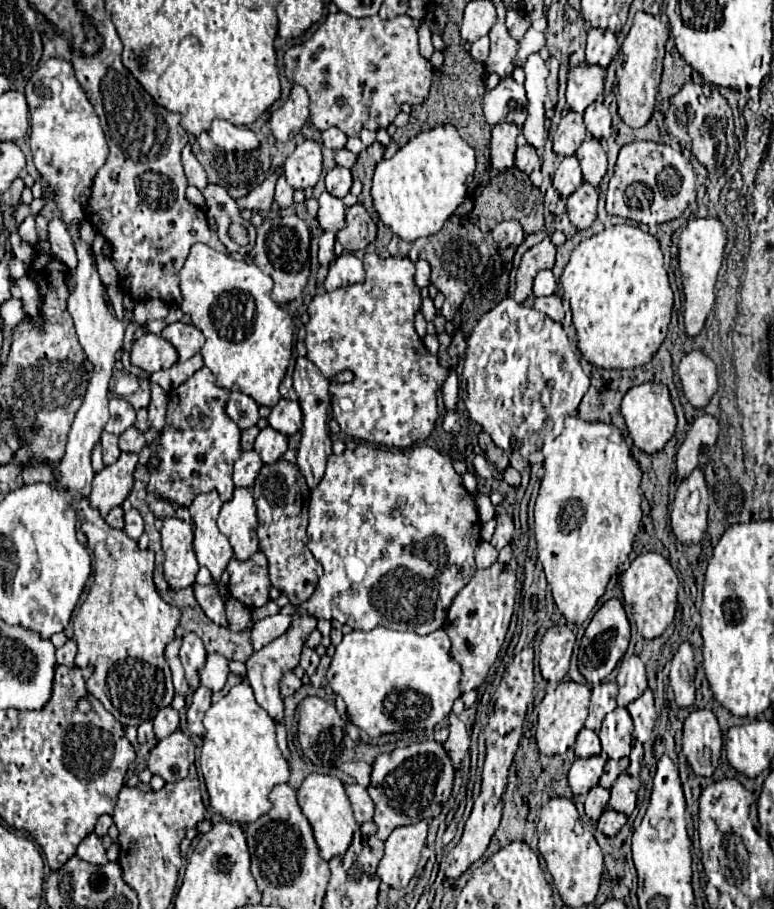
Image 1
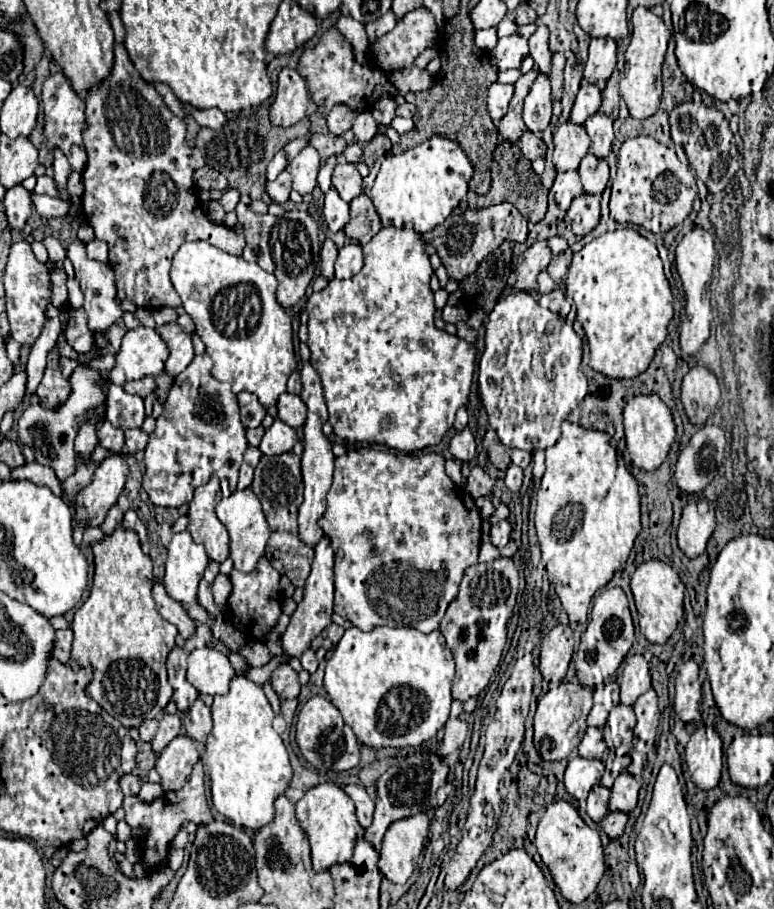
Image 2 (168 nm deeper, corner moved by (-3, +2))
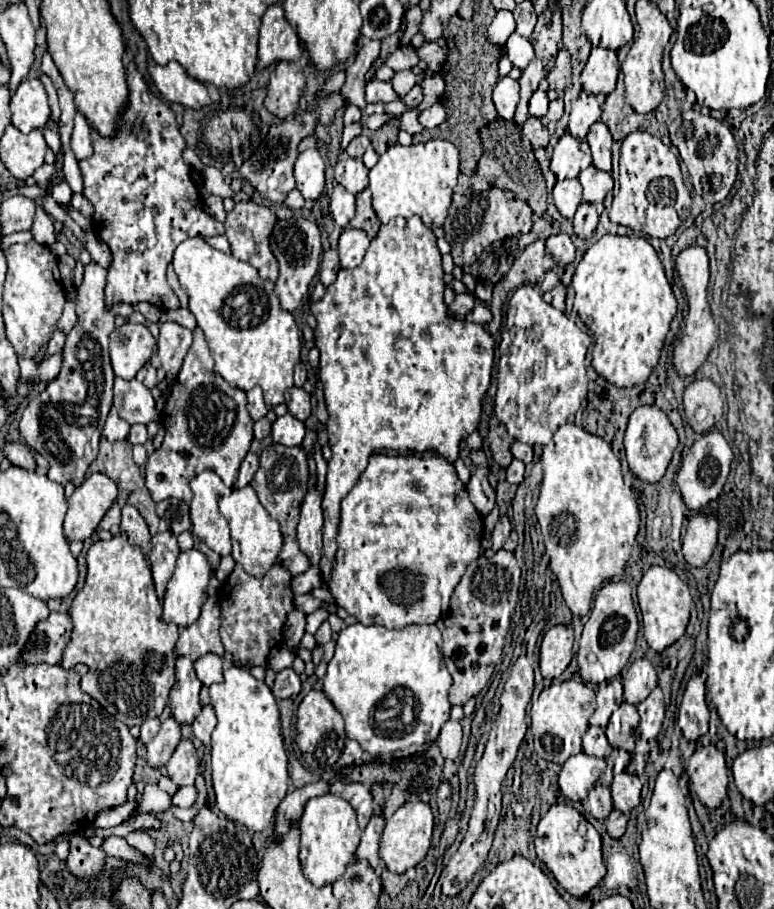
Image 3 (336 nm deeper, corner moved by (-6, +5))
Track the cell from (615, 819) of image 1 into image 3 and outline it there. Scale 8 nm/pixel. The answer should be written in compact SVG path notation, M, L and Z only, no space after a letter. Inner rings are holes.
M613 810L605 820L605 828L607 828L611 838L621 838L625 834L625 828L627 828L627 816L621 814L619 810Z

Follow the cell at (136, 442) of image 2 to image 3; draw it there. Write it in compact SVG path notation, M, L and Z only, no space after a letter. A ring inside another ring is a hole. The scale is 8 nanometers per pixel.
M133 424L127 440L131 444L145 444L147 442L147 428L145 428L145 424Z

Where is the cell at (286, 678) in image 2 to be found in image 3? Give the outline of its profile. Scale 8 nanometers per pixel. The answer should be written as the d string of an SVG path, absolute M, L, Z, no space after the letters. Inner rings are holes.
M285 668L277 674L275 678L275 684L273 684L273 696L277 700L283 700L283 698L295 698L301 690L301 680L299 676L295 674L293 668Z

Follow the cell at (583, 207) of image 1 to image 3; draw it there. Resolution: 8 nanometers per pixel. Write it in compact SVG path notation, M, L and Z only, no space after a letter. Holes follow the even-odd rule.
M581 204L575 212L573 218L573 228L575 228L575 236L577 238L591 238L595 228L597 228L597 206L589 206L589 204Z

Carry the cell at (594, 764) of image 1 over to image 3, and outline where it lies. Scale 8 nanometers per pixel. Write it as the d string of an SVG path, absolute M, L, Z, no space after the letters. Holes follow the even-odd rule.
M585 752L569 758L559 772L559 790L571 802L583 802L587 798L587 790L597 782L597 778L605 772L605 760L587 756Z

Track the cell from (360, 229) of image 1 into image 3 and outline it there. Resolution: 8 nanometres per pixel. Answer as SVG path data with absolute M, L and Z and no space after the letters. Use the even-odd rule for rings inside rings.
M365 188L361 194L357 194L357 214L349 222L353 228L361 228L367 232L369 238L375 238L381 222L377 220L373 208L371 208L371 192Z

